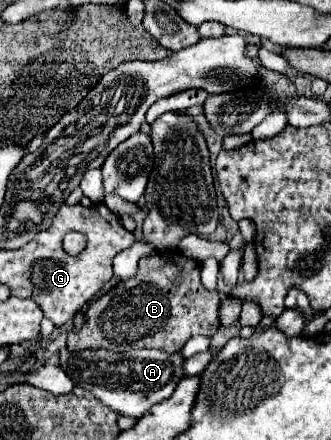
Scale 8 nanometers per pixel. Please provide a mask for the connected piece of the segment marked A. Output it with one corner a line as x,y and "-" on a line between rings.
61,348
61,368
73,384
89,390
95,398
123,416
141,418
151,406
171,398
183,378
183,354
167,354
159,348
141,348
135,352
107,352
103,348
87,348
69,352

